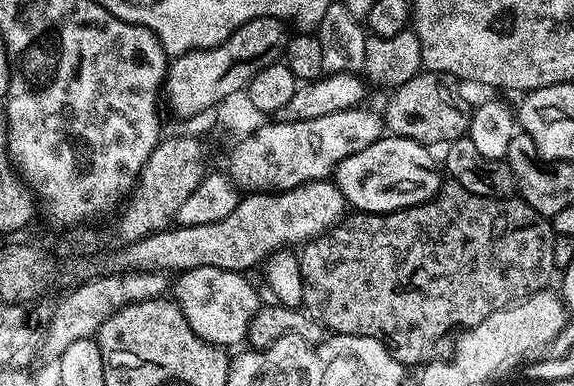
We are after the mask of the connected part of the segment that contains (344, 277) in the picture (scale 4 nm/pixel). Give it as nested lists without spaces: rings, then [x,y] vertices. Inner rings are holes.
[[[446,180],[438,189],[437,196],[429,198],[424,204],[397,210],[391,214],[354,212],[343,218],[337,226],[332,227],[325,234],[321,234],[319,238],[305,243],[298,254],[298,267],[302,281],[302,306],[305,313],[326,327],[327,331],[375,338],[377,342],[382,343],[389,350],[390,357],[400,360],[403,366],[421,368],[427,362],[441,362],[449,359],[450,355],[455,353],[456,338],[455,335],[450,335],[453,330],[458,330],[461,326],[473,328],[497,310],[512,306],[538,291],[547,289],[551,285],[549,283],[550,274],[555,273],[552,264],[554,235],[551,219],[533,210],[528,203],[522,201],[521,197],[485,198],[484,196],[476,196],[472,192],[468,192],[468,188],[460,188],[460,184]]]

